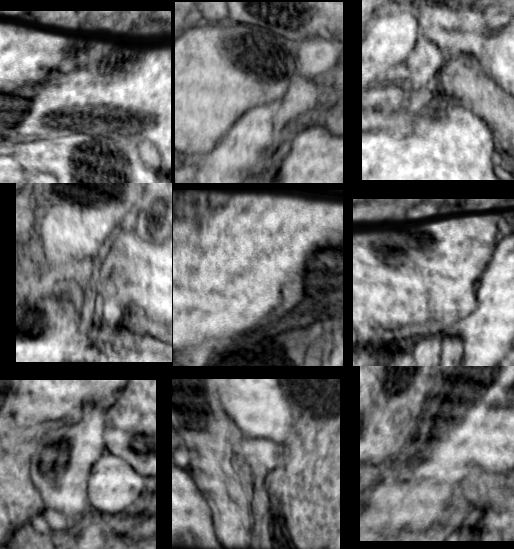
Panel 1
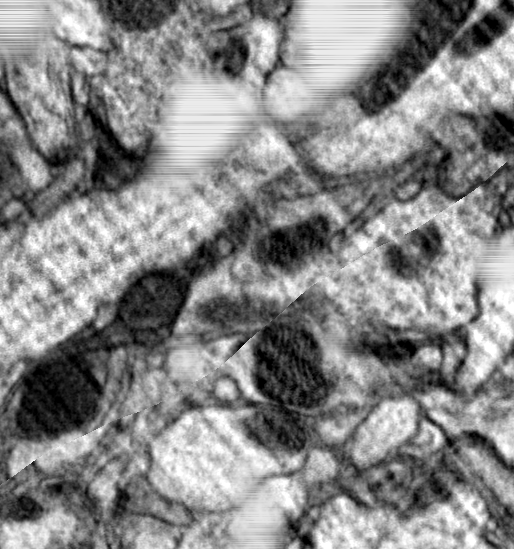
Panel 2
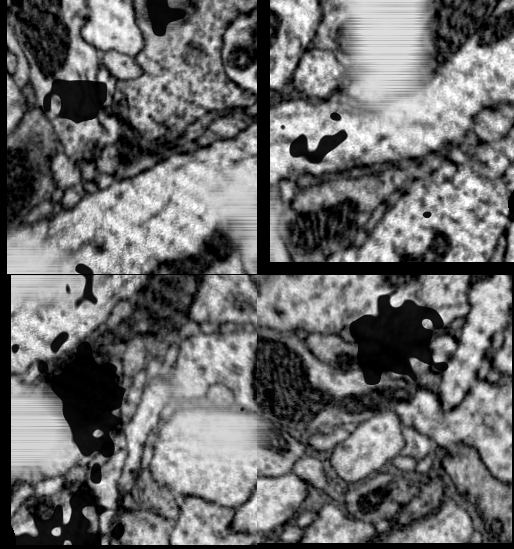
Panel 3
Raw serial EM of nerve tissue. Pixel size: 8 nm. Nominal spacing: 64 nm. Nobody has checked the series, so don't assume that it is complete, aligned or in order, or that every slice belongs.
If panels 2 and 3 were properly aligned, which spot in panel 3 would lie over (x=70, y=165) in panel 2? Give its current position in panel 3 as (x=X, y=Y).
(x=94, y=164)

